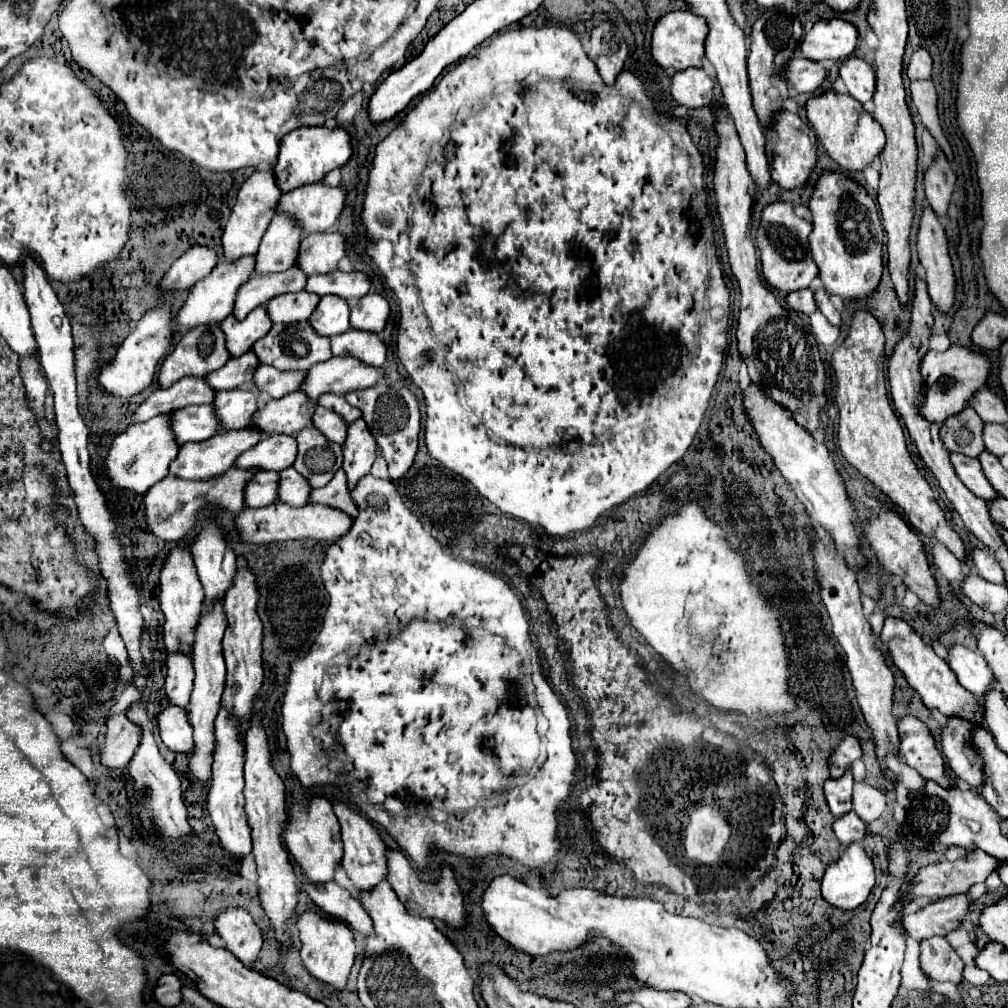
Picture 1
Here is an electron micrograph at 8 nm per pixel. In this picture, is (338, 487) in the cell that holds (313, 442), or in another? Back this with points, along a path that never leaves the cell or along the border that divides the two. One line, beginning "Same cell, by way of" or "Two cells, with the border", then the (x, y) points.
Two cells, with the border (313, 490), (327, 485), (336, 474), (336, 471), (339, 471), (341, 468)

